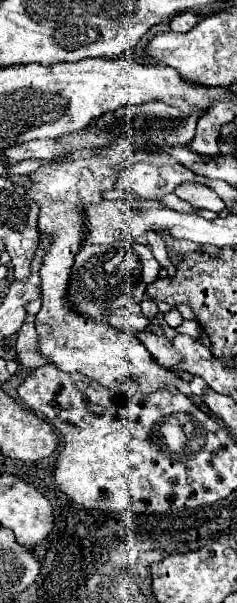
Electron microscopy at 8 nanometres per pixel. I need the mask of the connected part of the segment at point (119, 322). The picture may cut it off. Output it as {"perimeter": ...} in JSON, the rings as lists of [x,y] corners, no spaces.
{"perimeter":[[[127,304],[109,312],[109,324],[119,330],[143,330],[149,324],[149,320],[141,314],[139,304]]]}

